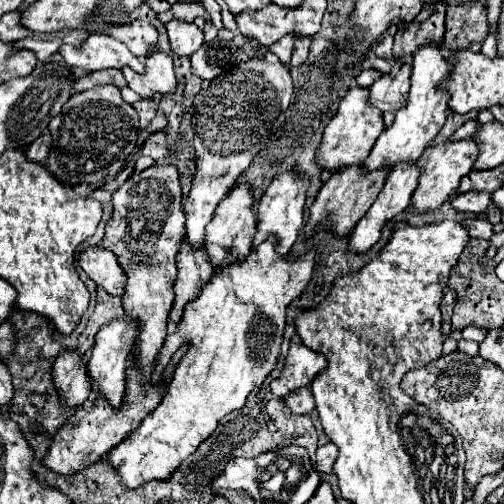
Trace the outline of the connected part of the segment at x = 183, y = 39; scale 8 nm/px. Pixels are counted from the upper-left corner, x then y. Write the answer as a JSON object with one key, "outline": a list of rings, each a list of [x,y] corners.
{"outline":[[[170,20],[166,24],[166,30],[168,30],[172,52],[176,56],[192,56],[192,52],[196,52],[196,48],[200,48],[200,44],[204,42],[202,30],[190,22]]]}

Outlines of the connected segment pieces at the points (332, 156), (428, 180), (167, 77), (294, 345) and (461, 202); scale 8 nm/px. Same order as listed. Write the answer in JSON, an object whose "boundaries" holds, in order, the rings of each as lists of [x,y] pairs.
{"boundaries":[[[[360,86],[350,88],[348,94],[344,96],[344,100],[340,102],[336,116],[328,122],[328,126],[324,130],[324,138],[322,138],[322,144],[318,148],[320,166],[326,170],[338,170],[342,166],[364,162],[368,158],[376,138],[380,136],[380,132],[384,128],[386,126],[384,126],[382,112],[370,102],[370,90],[360,88]]],[[[466,138],[466,140],[446,140],[438,146],[430,146],[424,150],[424,154],[418,158],[418,166],[422,166],[422,174],[420,174],[420,184],[414,190],[414,200],[410,204],[412,212],[424,212],[424,210],[434,210],[438,208],[442,202],[446,202],[458,188],[462,176],[466,176],[468,172],[472,172],[474,162],[478,158],[478,144],[474,142],[474,138]]],[[[150,48],[146,56],[146,72],[138,74],[132,68],[122,70],[128,86],[142,98],[152,98],[156,94],[166,94],[176,90],[172,58],[158,48]]],[[[296,338],[290,342],[286,362],[284,362],[280,376],[270,382],[270,392],[278,398],[284,398],[288,392],[310,384],[316,372],[322,372],[324,366],[326,366],[326,358],[320,352],[306,348]]],[[[466,192],[466,194],[458,194],[452,200],[452,206],[462,212],[478,214],[478,212],[484,212],[490,202],[492,202],[492,198],[488,192]]]]}

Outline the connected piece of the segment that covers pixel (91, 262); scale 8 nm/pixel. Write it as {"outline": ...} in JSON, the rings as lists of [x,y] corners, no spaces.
{"outline":[[[90,246],[90,248],[84,248],[84,254],[80,254],[78,264],[98,286],[104,286],[106,292],[114,296],[124,294],[128,276],[120,268],[114,252],[102,246]]]}

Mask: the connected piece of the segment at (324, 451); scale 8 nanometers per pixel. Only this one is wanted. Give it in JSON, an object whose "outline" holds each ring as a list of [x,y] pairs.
{"outline":[[[328,442],[328,444],[320,446],[320,448],[316,450],[316,470],[318,470],[320,474],[330,474],[330,472],[334,470],[336,456],[338,456],[336,444]]]}

